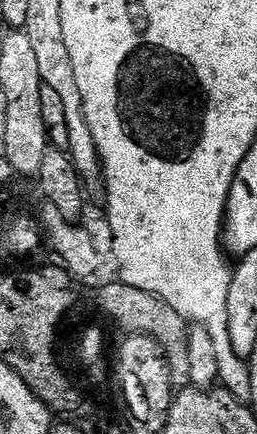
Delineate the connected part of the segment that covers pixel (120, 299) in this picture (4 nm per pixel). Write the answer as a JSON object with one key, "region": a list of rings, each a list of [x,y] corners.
{"region":[[[114,280],[99,294],[99,306],[120,326],[127,330],[128,335],[144,334],[157,344],[161,344],[163,351],[167,353],[167,363],[171,369],[171,385],[176,391],[188,389],[191,386],[189,376],[189,344],[187,335],[189,333],[189,323],[182,318],[169,304],[165,304],[157,296],[149,292],[141,292],[141,288],[133,288],[125,284],[122,280]]]}

